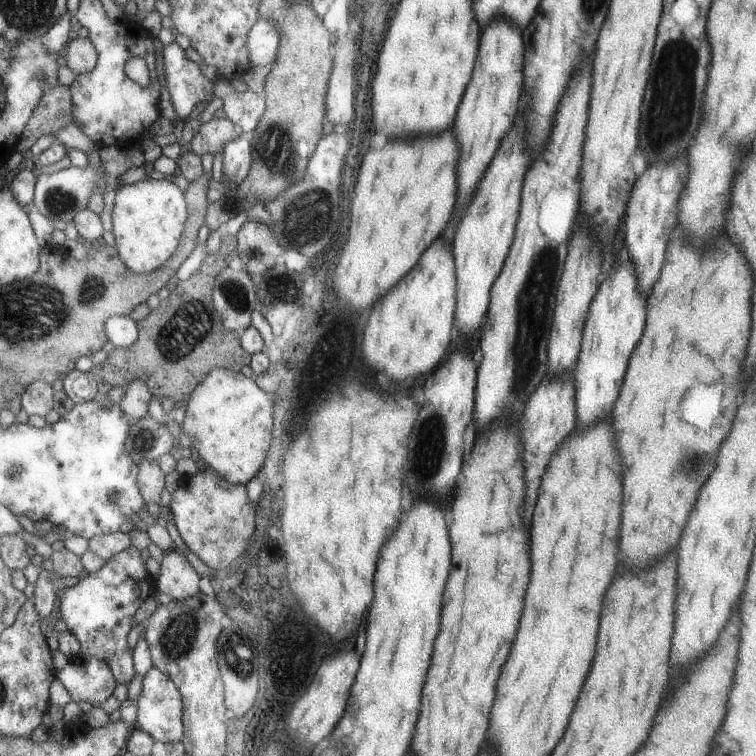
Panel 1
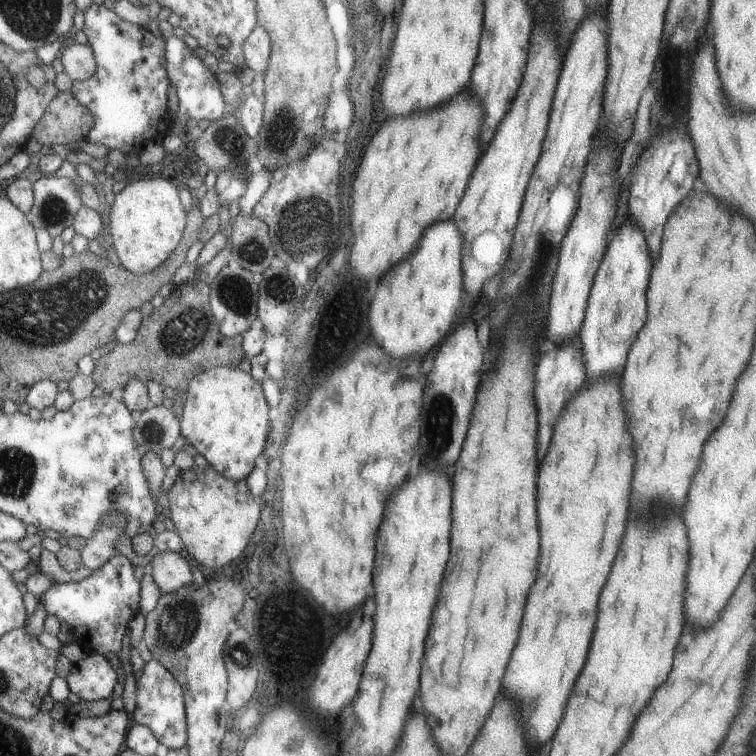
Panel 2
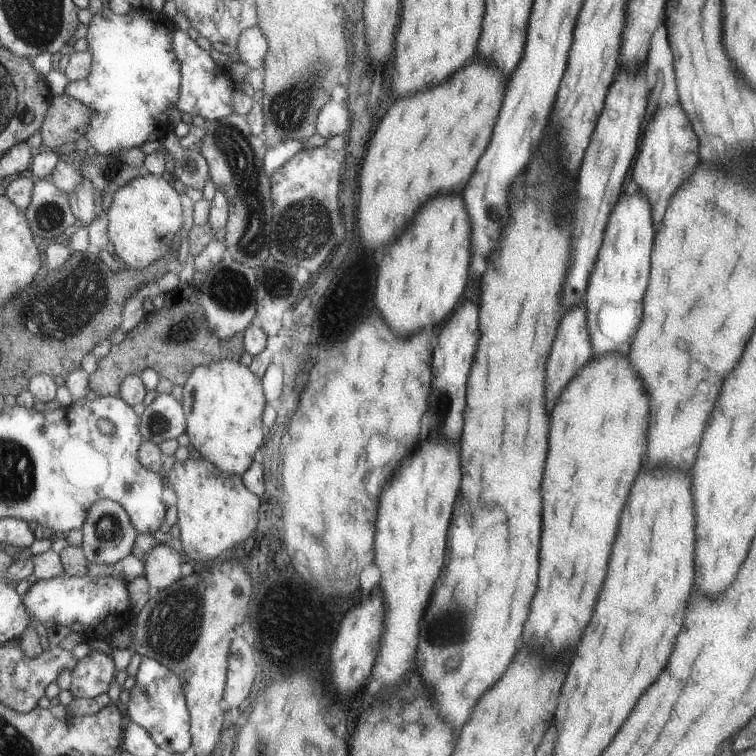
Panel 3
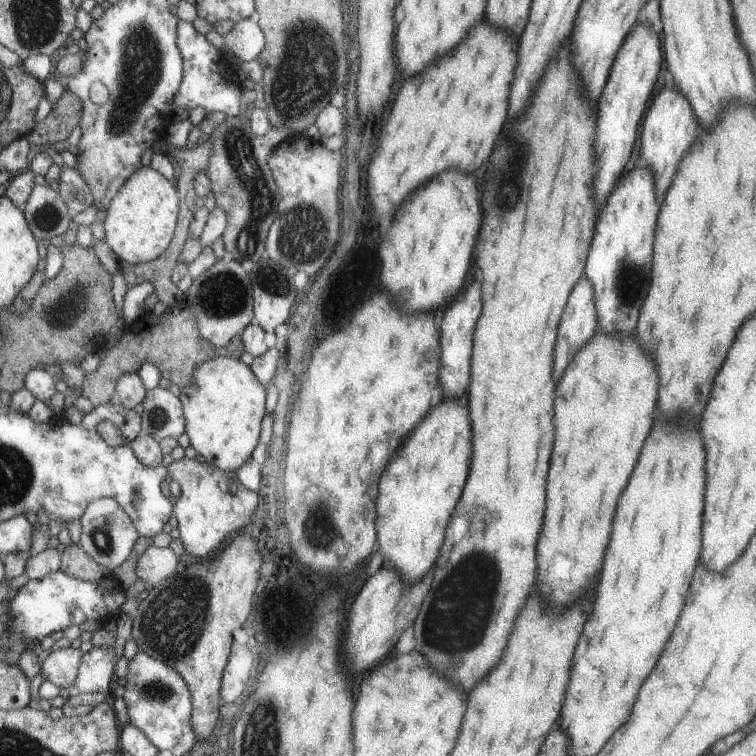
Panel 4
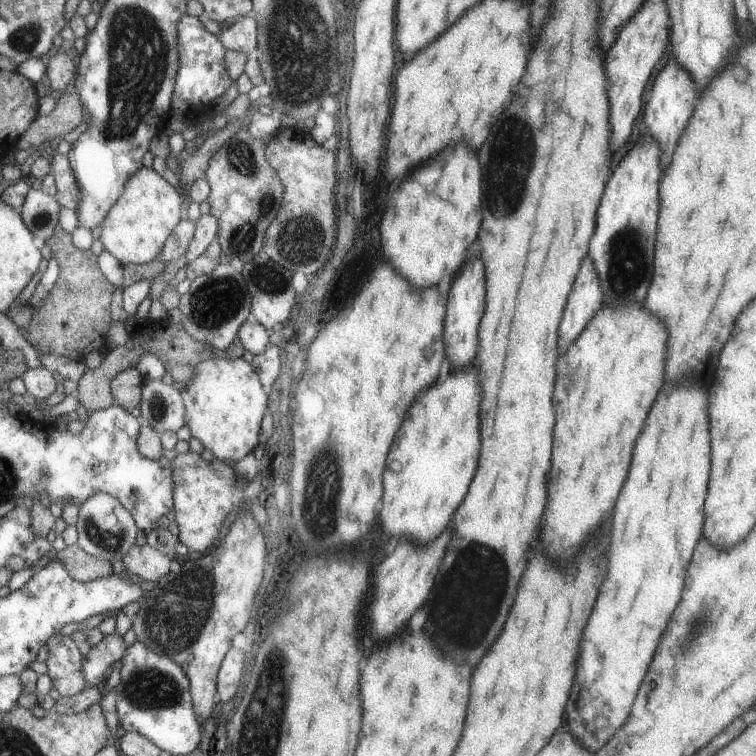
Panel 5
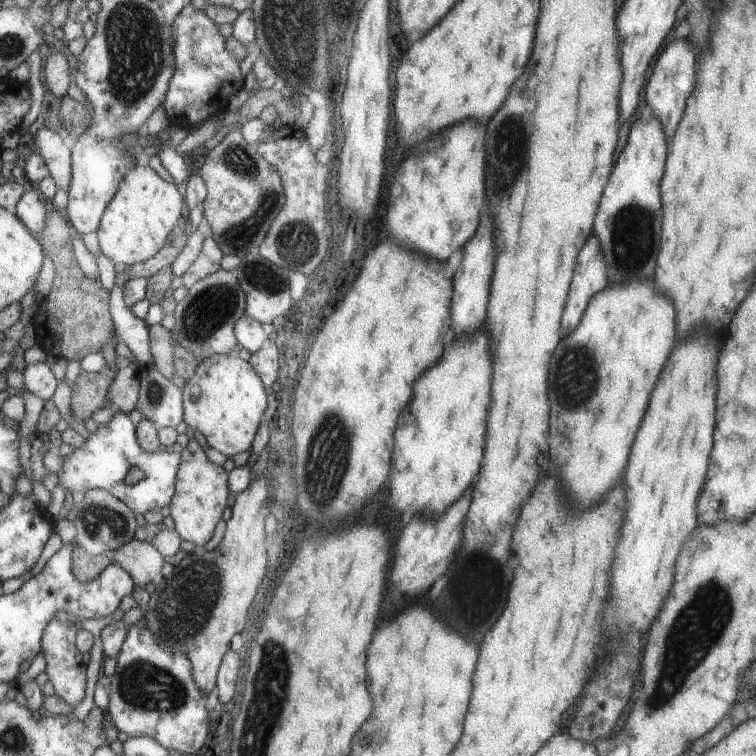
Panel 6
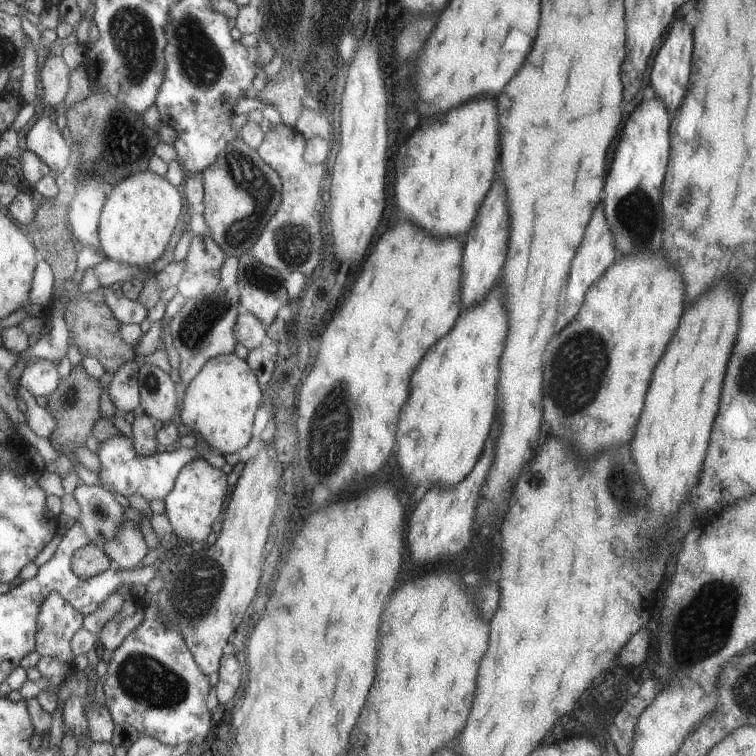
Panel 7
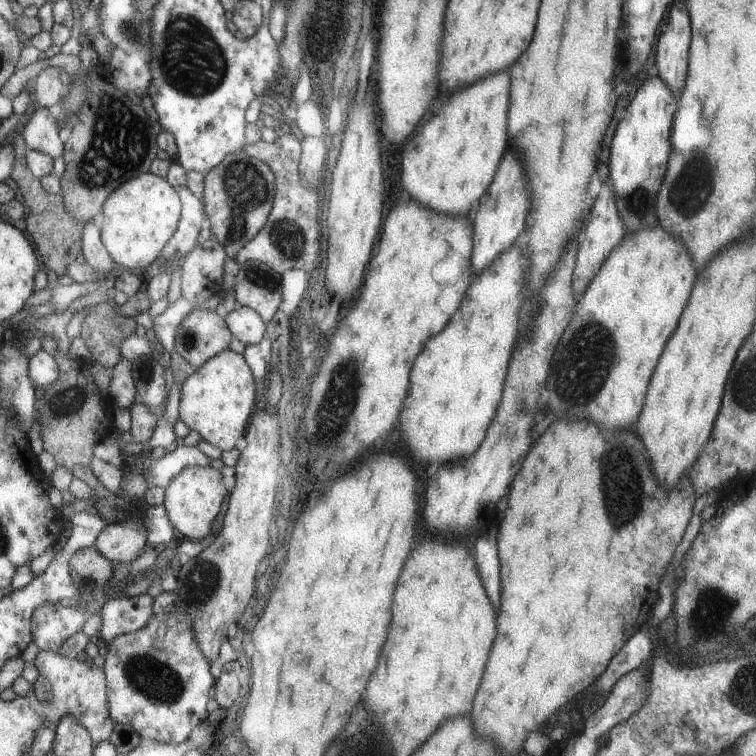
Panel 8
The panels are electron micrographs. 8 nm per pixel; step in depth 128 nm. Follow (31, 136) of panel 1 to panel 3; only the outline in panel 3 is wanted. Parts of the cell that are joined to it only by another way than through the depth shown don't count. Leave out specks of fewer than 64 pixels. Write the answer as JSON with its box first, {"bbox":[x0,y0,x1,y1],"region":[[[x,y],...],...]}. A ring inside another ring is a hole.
{"bbox":[39,93,91,150],"region":[[[64,93],[54,96],[45,120],[39,126],[43,146],[57,150],[68,142],[75,142],[84,136],[91,119],[91,110],[81,102]]]}

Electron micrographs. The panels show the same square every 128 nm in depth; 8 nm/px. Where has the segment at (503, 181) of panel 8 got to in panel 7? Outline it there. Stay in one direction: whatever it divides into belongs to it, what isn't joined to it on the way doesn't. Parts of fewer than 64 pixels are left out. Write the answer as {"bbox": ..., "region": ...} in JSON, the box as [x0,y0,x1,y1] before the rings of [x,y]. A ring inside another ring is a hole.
{"bbox":[463,180,507,310],"region":[[[495,180],[495,186],[491,186],[491,194],[486,194],[486,200],[479,206],[478,212],[474,218],[475,226],[470,226],[471,230],[467,230],[469,234],[465,236],[467,250],[463,250],[463,310],[485,298],[503,266],[507,240],[507,212],[503,204],[503,186],[499,180]]]}

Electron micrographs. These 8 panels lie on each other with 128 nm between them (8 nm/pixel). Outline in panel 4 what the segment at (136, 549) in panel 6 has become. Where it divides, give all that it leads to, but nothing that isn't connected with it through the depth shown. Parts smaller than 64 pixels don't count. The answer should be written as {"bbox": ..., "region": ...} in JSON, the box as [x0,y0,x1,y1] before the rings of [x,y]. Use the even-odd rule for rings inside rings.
{"bbox":[134,545,181,587],"region":[[[151,545],[136,559],[134,574],[137,578],[155,587],[177,573],[179,562],[181,558],[177,558],[169,547]]]}

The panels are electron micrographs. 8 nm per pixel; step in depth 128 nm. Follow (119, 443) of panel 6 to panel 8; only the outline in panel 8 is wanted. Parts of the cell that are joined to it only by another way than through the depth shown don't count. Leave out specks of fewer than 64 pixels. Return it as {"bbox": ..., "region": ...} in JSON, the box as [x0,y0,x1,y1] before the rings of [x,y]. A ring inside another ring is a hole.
{"bbox":[141,445,209,489],"region":[[[181,445],[161,456],[159,460],[151,461],[151,466],[141,472],[148,487],[159,486],[164,489],[181,470],[193,465],[207,466],[209,462],[209,457],[197,447]]]}

